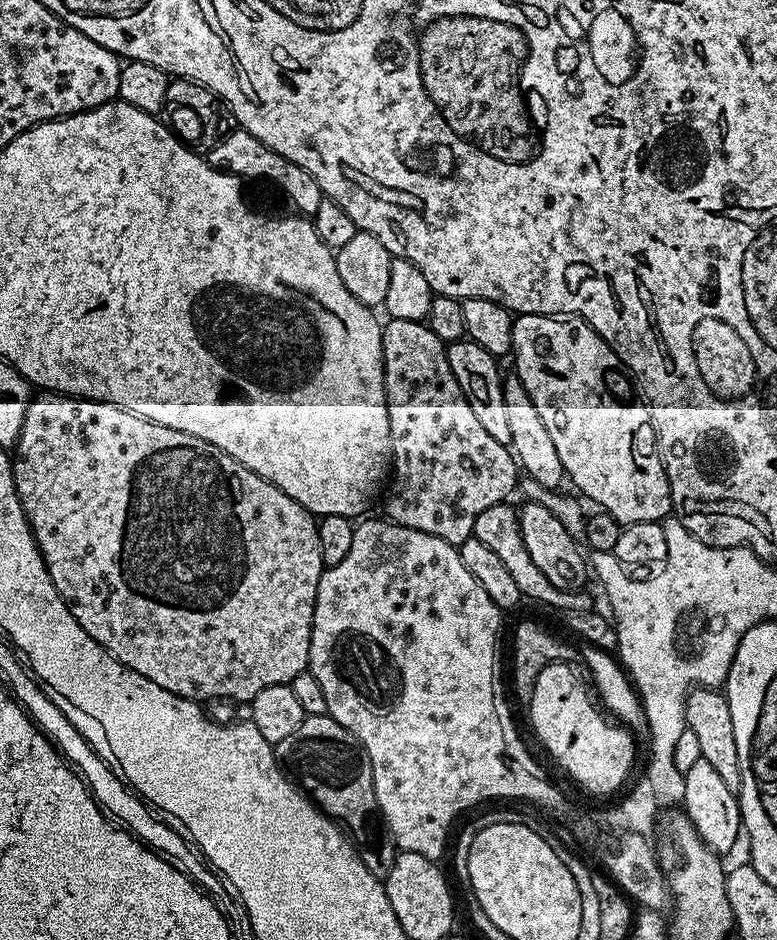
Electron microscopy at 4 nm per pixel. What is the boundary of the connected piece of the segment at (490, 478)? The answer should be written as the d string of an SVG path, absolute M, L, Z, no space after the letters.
M389 319L382 327L382 362L384 363L384 401L386 402L386 414L390 414L390 438L392 439L392 458L390 461L390 484L392 489L388 492L388 497L384 500L383 515L391 520L393 524L401 524L414 530L422 530L431 536L442 538L446 542L460 545L463 540L467 540L474 530L474 522L478 514L490 510L490 506L505 503L509 499L508 495L516 488L516 472L518 476L518 461L510 451L509 445L496 441L487 432L474 415L474 410L470 410L470 402L462 394L462 386L458 386L458 378L450 370L448 353L443 340L434 334L434 330L428 328L427 323L416 320Z

